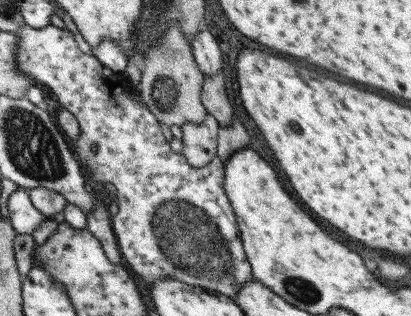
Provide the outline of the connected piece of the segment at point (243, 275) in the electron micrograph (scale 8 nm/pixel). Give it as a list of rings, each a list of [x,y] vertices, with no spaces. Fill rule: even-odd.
[[[23,24],[16,36],[19,40],[16,50],[19,71],[29,79],[39,80],[48,86],[64,109],[80,124],[79,137],[72,143],[87,180],[103,184],[111,182],[117,189],[119,211],[111,216],[112,229],[120,253],[127,261],[126,266],[147,284],[174,278],[235,300],[241,287],[254,276],[242,245],[235,211],[223,188],[224,163],[219,156],[214,156],[208,165],[194,167],[182,152],[173,152],[155,115],[145,105],[125,95],[135,94],[139,89],[133,87],[121,72],[113,71],[95,56],[83,53],[68,30],[52,25],[35,30]],[[93,145],[97,145],[97,150],[92,150]]]

